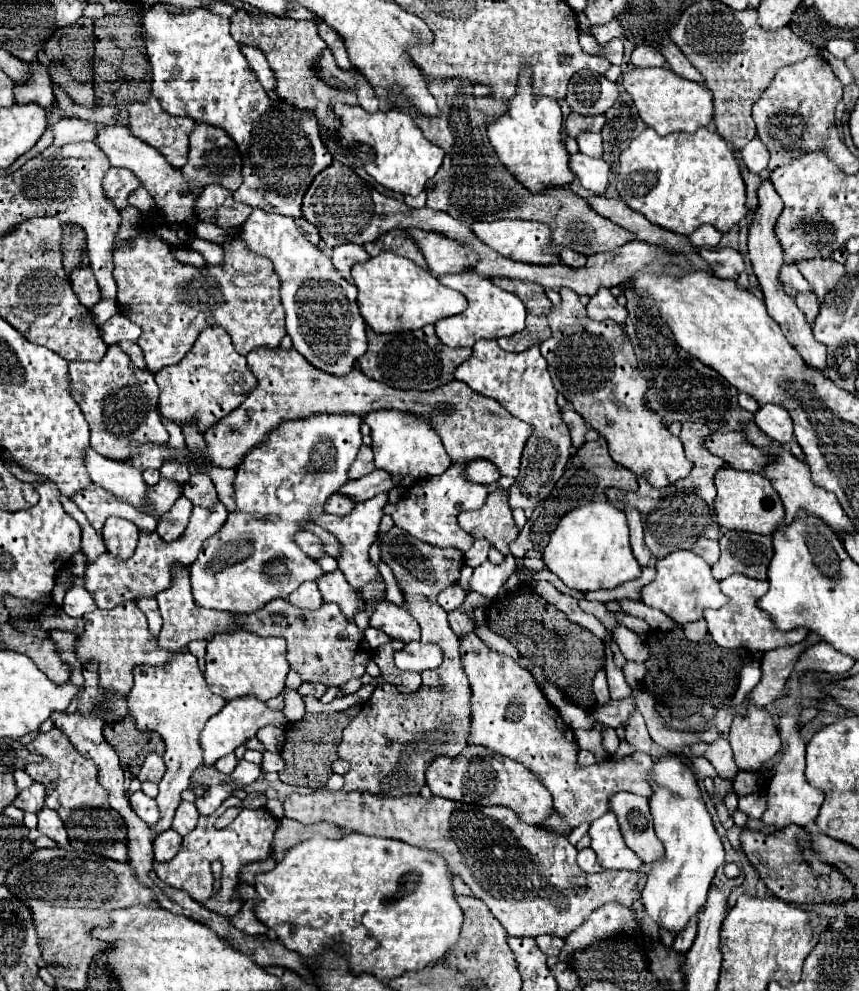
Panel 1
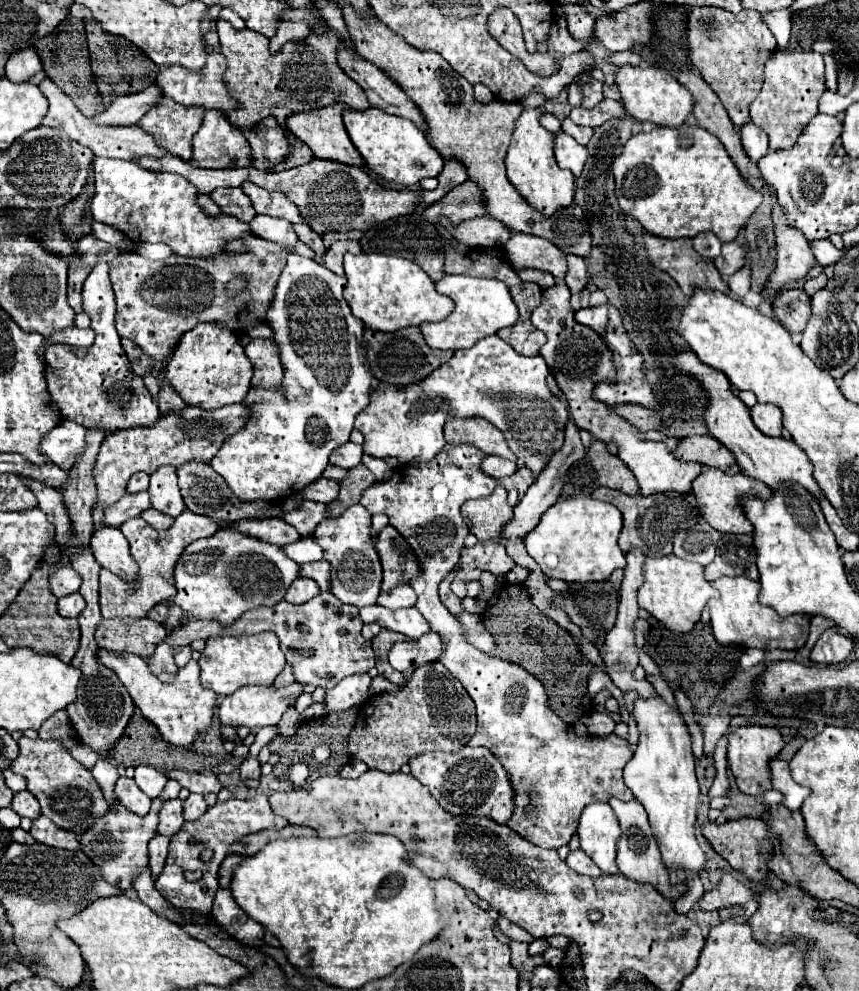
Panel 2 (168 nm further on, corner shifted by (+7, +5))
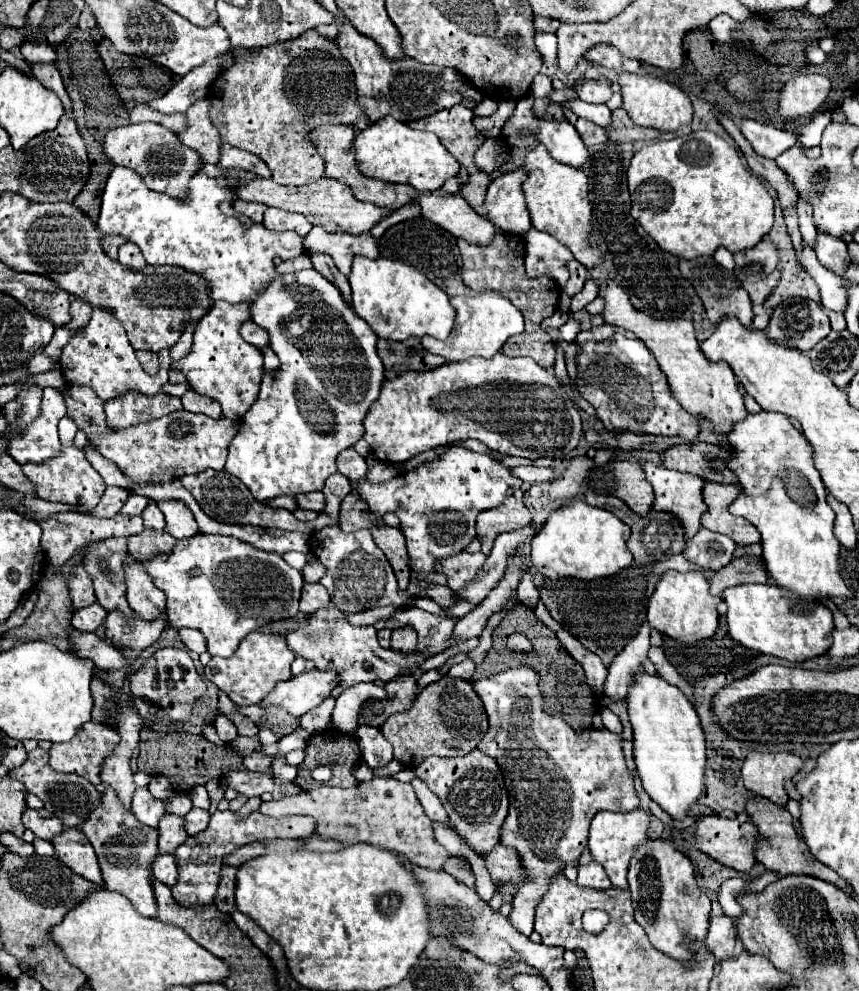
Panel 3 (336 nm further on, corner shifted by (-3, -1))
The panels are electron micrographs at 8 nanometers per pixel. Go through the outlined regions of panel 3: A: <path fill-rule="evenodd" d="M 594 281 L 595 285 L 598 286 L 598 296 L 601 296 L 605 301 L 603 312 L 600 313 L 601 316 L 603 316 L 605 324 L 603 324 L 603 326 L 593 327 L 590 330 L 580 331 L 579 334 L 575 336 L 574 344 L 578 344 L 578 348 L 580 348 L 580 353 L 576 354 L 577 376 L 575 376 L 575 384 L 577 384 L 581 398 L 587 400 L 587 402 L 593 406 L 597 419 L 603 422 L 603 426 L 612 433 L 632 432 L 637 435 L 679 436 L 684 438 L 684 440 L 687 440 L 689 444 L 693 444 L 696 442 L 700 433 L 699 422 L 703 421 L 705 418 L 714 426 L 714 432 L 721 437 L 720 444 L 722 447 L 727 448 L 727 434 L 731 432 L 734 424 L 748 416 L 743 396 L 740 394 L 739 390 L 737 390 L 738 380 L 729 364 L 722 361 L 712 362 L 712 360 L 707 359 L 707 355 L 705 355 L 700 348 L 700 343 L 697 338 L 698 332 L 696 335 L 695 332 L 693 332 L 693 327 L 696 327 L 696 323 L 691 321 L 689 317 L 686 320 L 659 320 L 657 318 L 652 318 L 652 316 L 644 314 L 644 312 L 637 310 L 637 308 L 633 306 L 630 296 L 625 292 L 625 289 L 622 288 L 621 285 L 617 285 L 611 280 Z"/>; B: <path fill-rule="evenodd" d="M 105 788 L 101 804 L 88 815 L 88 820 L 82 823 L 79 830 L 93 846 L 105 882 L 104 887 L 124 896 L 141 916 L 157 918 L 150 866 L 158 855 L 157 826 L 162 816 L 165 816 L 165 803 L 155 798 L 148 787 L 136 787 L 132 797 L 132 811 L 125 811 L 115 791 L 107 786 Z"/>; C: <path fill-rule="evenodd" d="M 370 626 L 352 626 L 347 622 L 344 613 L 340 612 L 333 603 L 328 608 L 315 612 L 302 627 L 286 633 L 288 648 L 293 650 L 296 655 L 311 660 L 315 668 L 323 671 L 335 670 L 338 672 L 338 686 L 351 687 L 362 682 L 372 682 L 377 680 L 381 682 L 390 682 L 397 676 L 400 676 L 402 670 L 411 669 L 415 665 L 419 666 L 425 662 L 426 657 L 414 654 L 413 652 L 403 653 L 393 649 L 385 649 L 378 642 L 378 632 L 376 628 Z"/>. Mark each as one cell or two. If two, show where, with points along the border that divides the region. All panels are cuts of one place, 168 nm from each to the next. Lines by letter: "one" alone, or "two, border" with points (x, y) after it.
A: two, border (605, 323), (627, 329), (635, 335), (656, 359), (676, 401), (691, 414), (704, 417)
B: two, border (132, 811), (144, 826), (156, 829)
C: one

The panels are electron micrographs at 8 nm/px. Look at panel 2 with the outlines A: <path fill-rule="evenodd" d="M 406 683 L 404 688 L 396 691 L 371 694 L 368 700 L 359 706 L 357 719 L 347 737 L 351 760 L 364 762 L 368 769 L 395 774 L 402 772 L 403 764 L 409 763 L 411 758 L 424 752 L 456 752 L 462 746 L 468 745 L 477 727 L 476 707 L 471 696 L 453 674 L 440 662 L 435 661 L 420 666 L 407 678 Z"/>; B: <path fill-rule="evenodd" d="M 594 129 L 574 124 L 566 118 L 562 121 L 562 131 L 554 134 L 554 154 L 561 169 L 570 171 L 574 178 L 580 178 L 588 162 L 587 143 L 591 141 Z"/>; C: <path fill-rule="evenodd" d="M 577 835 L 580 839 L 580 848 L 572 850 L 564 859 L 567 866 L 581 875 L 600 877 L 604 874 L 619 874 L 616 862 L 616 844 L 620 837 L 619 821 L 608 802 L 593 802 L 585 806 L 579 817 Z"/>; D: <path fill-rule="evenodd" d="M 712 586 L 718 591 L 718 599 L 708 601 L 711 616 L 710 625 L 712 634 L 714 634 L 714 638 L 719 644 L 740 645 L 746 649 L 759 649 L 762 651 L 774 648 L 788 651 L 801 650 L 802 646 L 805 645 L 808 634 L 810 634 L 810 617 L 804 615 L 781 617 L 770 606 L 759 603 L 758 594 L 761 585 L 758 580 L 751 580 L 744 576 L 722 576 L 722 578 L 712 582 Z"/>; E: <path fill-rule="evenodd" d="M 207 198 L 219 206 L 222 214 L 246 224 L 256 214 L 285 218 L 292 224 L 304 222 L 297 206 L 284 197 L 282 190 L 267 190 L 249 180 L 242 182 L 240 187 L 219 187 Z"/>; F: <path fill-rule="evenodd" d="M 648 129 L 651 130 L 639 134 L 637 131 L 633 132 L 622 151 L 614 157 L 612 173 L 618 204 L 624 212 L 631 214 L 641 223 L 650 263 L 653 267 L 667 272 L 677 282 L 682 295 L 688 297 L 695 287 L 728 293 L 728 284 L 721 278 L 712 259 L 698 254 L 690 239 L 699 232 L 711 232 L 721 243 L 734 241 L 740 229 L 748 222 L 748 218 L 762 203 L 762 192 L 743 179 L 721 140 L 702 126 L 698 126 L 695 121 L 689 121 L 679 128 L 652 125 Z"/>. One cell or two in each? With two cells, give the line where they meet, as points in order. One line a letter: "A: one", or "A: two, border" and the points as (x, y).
A: one
B: two, border (562, 131), (574, 139), (585, 146)
C: two, border (580, 846), (591, 859), (602, 872)
D: one
E: two, border (240, 186), (250, 200), (256, 213)
F: two, border (644, 231), (663, 237), (674, 238), (684, 236), (689, 239)

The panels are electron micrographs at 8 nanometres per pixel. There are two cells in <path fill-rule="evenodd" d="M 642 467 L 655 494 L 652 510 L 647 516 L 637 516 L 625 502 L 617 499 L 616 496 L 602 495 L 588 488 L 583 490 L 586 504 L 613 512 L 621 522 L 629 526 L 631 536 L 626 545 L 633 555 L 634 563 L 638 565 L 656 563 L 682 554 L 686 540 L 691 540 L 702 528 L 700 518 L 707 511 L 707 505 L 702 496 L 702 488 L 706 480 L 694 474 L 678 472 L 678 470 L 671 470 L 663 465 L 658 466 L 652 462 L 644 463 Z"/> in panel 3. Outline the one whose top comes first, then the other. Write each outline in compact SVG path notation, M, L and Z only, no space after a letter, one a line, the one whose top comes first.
M652 462L644 463L642 467L647 481L654 489L655 498L652 509L656 512L666 512L676 518L685 530L686 540L691 540L697 534L697 531L702 528L700 518L707 511L707 505L702 496L702 488L705 486L706 480L694 474L678 472L678 470L671 470Z
M585 488L583 493L586 504L613 512L621 522L629 526L631 536L626 545L633 555L634 563L638 565L656 563L683 553L686 546L685 530L682 528L682 524L672 515L666 512L656 512L652 509L647 516L641 517L631 511L629 506L622 500L617 499L616 496L602 495L588 488Z

